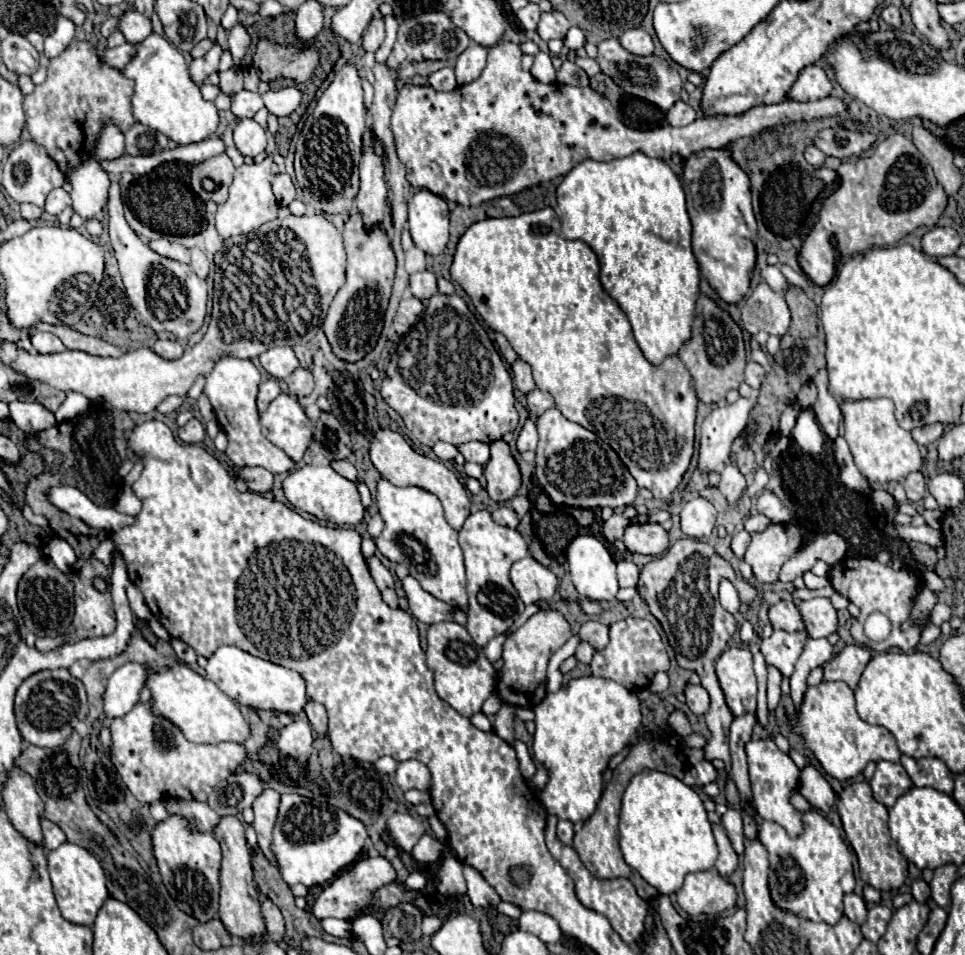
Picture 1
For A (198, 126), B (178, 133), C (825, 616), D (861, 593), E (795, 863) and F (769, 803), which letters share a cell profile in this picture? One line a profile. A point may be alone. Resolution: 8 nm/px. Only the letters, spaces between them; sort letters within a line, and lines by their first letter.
A B
C
D
E
F

